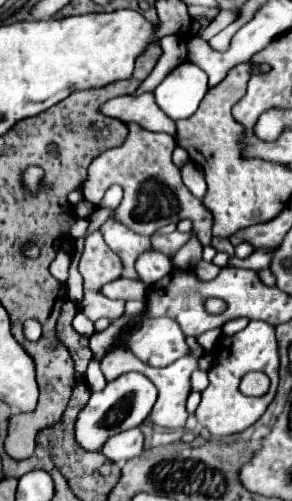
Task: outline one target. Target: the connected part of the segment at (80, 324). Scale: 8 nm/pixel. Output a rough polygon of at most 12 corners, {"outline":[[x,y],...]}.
{"outline":[[75,315],[72,325],[82,334],[91,336],[94,323],[83,315]]}

